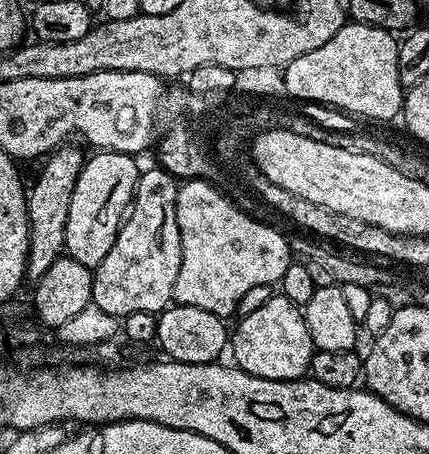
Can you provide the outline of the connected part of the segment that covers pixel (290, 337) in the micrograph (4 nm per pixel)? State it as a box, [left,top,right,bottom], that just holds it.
[229,296,315,382]

